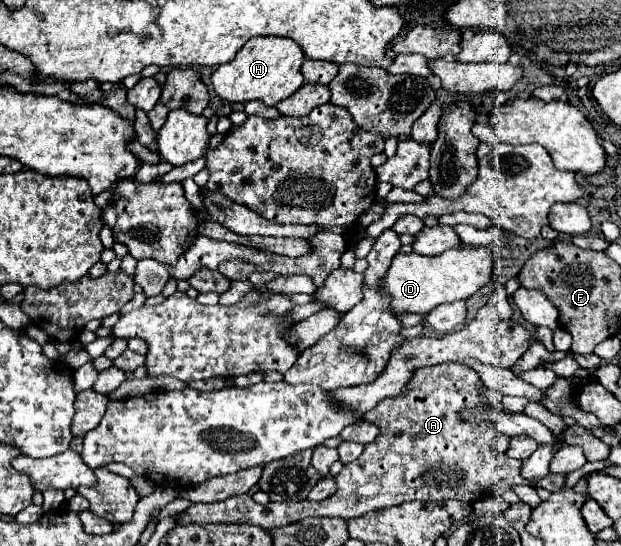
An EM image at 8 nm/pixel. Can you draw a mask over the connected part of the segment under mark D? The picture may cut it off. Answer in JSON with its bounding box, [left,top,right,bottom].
[382,245,492,313]

